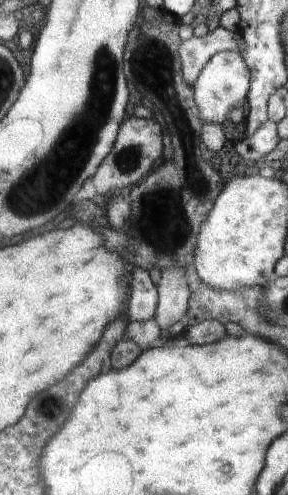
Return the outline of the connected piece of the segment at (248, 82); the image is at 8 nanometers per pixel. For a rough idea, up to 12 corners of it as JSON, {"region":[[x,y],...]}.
{"region":[[241,52],[215,54],[194,83],[204,122],[224,125],[249,102]]}

